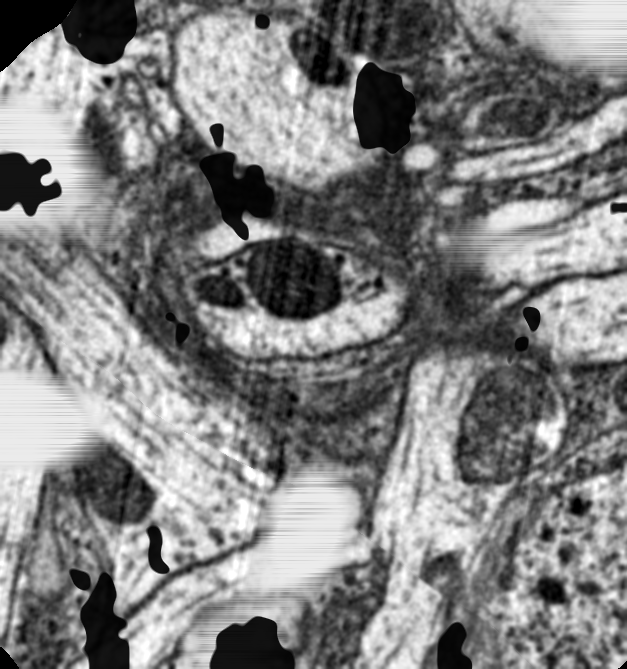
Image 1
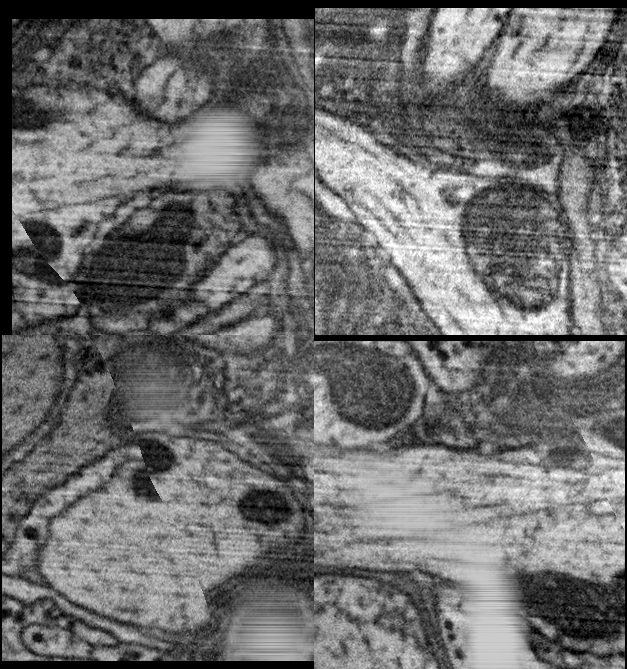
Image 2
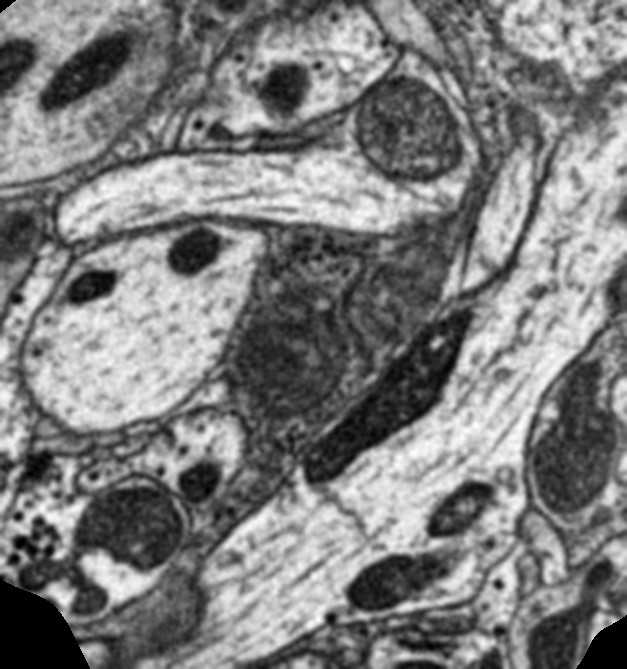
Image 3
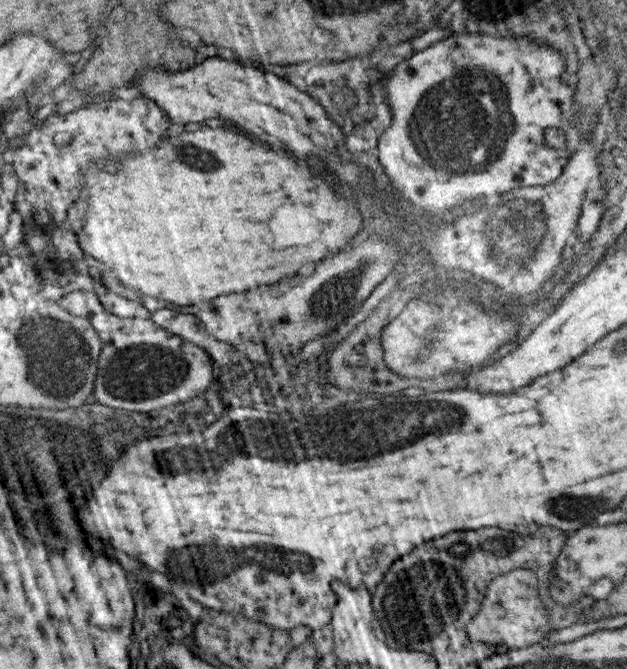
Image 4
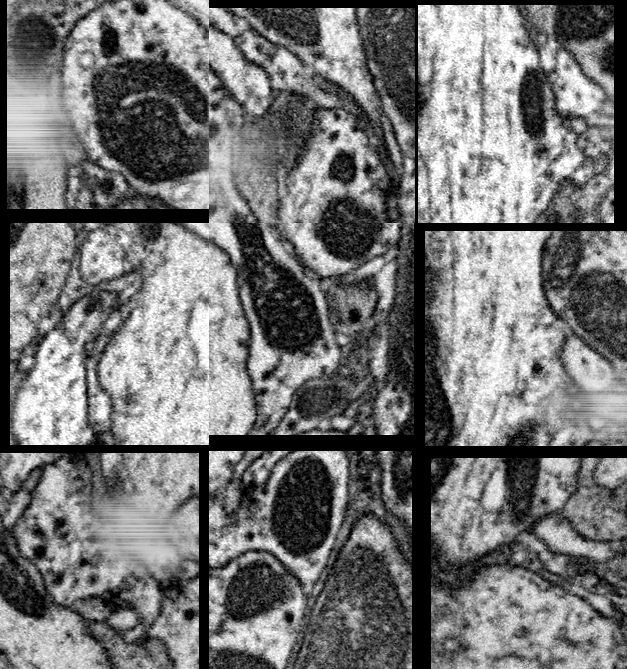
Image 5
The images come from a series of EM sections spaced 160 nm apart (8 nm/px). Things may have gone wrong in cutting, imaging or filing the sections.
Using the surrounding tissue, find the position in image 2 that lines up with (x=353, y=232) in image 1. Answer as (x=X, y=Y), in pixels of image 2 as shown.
(x=276, y=547)

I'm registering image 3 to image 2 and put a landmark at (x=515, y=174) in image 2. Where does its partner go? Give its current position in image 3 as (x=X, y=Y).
(x=371, y=81)

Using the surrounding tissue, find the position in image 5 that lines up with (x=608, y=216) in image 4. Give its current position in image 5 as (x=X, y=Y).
(x=266, y=28)

